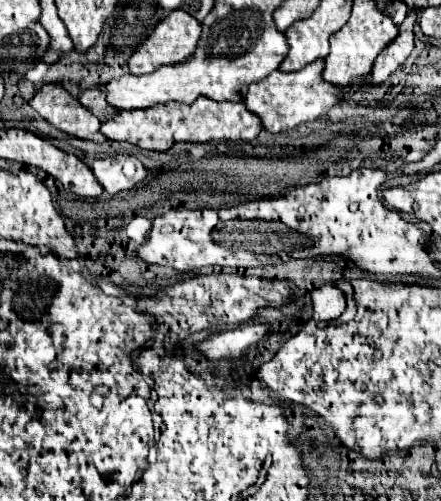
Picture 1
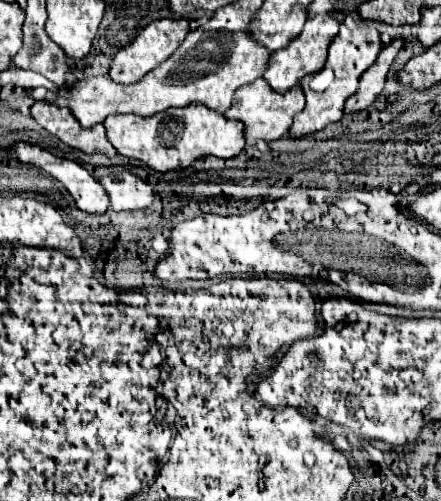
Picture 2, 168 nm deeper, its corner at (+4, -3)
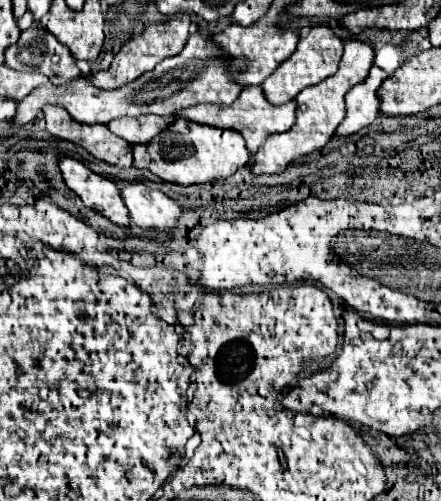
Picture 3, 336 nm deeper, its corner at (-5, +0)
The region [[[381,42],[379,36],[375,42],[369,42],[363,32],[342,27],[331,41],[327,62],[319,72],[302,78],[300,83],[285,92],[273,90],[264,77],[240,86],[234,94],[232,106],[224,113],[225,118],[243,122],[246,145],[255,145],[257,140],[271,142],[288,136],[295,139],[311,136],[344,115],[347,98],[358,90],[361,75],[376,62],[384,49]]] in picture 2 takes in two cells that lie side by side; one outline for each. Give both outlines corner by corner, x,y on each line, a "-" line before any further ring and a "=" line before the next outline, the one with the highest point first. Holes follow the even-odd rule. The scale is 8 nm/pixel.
340,28
328,48
328,58
325,66
314,74
301,79
302,91
305,94
305,107
302,112
294,116
290,129
290,137
301,138
311,136
327,125
337,122
344,115
347,98
358,90
361,75
376,62
381,49
384,49
381,38
377,36
375,42
369,42
363,32
=
264,77
258,78
255,82
250,82
240,86
234,94
232,106
224,113
225,118
243,122
245,126
246,145
255,145
257,140
271,142
279,138
290,135
291,125
294,116
302,112
306,99
302,91
302,84
298,83
285,92
277,92
269,86

